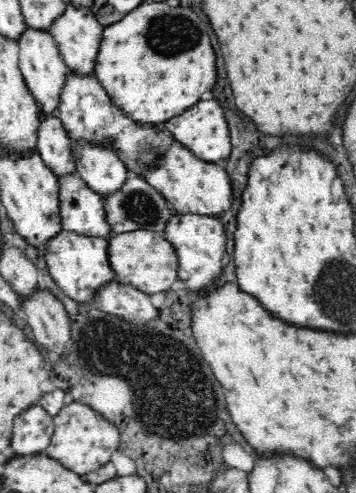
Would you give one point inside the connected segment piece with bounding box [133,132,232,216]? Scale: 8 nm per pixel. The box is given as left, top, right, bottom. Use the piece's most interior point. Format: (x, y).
(188, 184)

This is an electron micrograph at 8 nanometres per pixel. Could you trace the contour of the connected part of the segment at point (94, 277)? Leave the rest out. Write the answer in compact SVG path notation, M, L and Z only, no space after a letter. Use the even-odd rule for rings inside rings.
M63 227L54 232L54 236L44 240L41 249L48 272L56 284L70 298L90 302L94 288L98 288L98 284L104 284L106 280L112 280L115 275L108 260L108 244L106 236L94 236L93 233L76 232Z

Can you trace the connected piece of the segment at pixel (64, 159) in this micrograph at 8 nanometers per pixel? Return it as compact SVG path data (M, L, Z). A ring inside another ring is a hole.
M40 111L38 131L35 134L36 150L46 165L57 175L75 169L72 139L64 128L58 112Z

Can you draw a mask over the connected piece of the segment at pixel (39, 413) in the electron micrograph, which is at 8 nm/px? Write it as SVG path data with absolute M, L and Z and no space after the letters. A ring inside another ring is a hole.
M34 406L14 420L12 452L16 457L42 455L55 433L53 417L44 408Z

